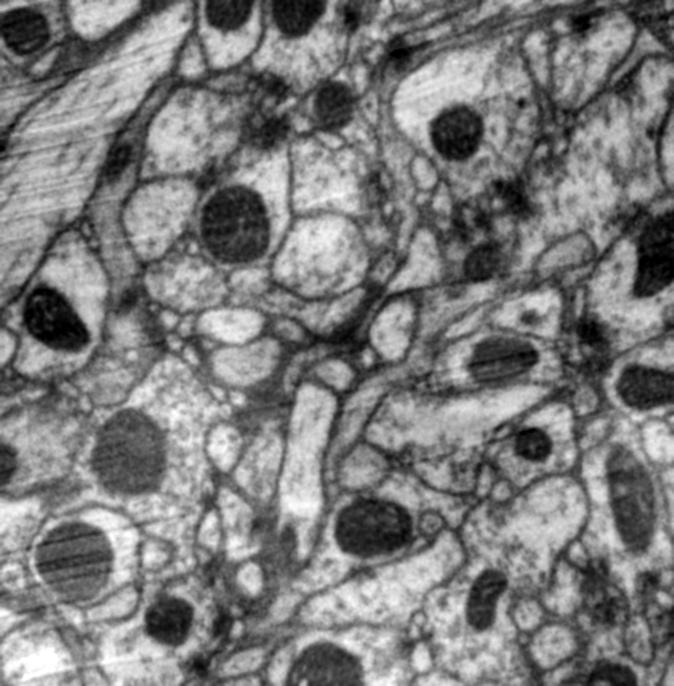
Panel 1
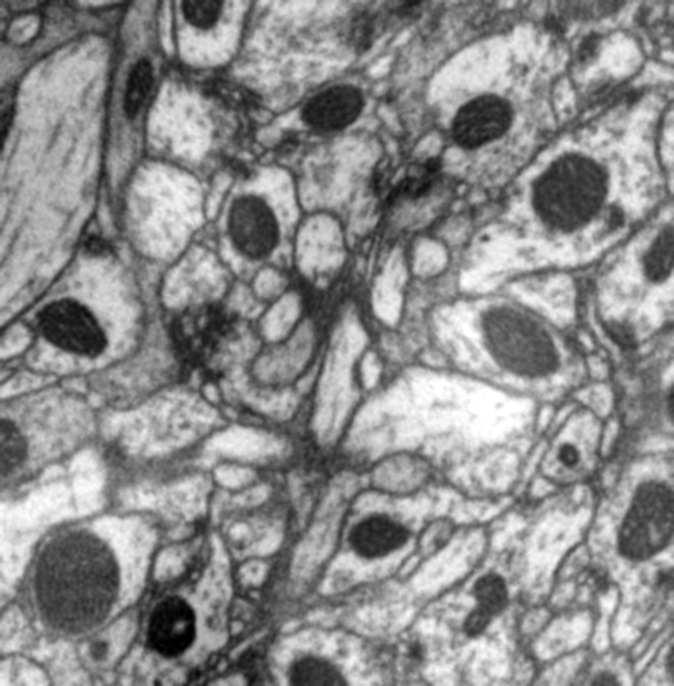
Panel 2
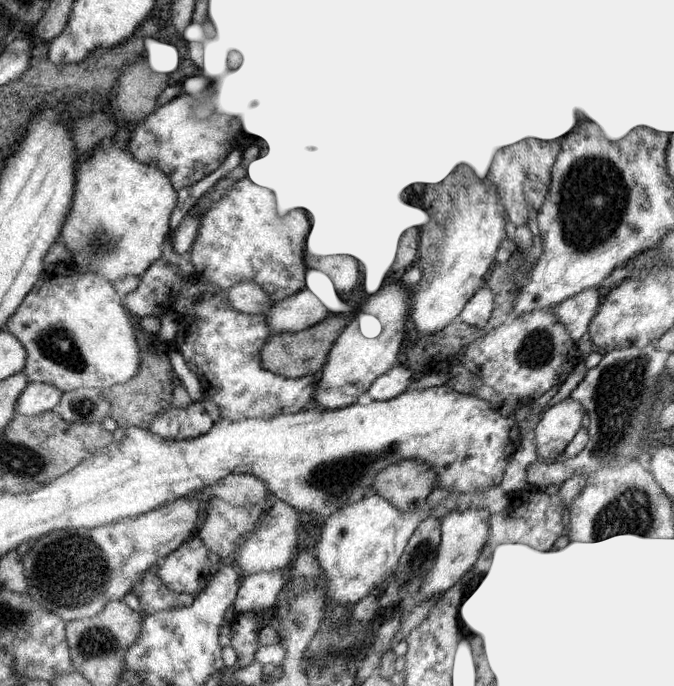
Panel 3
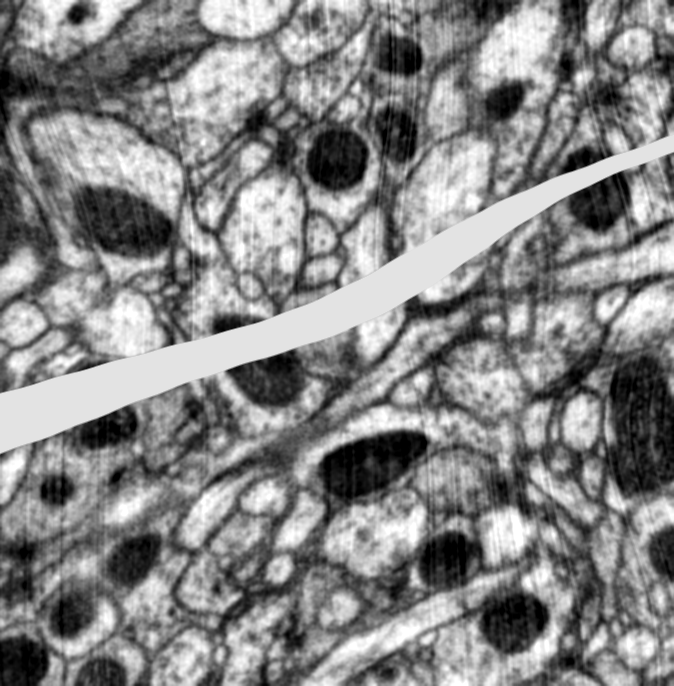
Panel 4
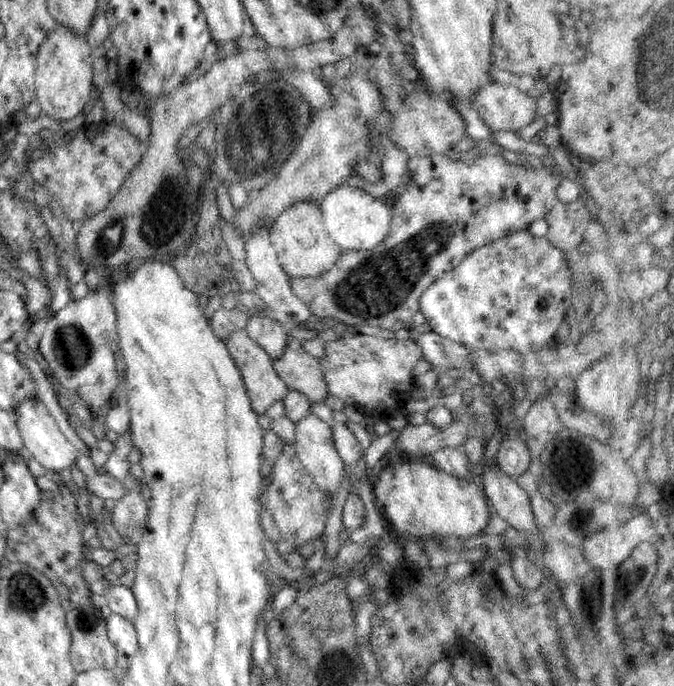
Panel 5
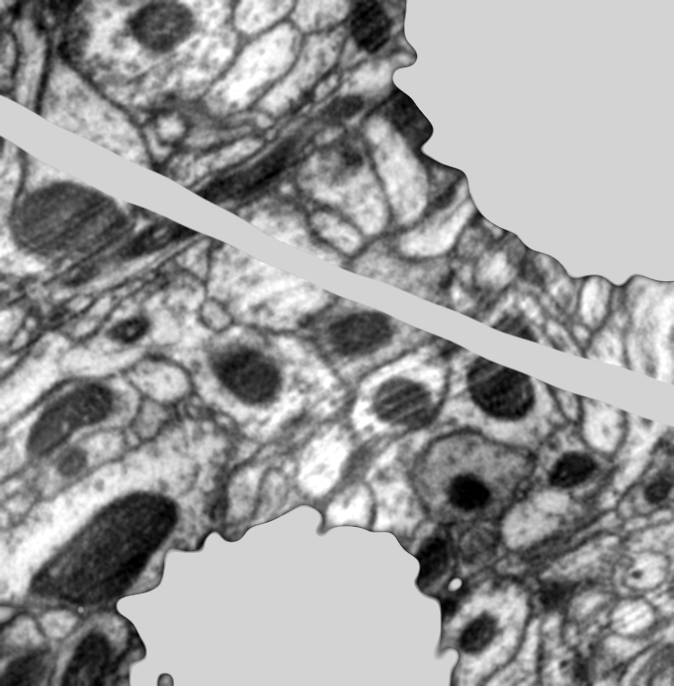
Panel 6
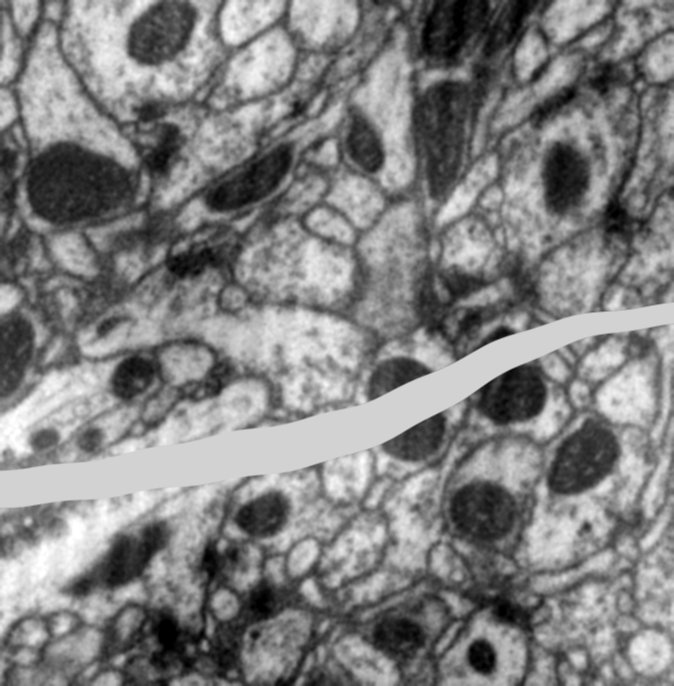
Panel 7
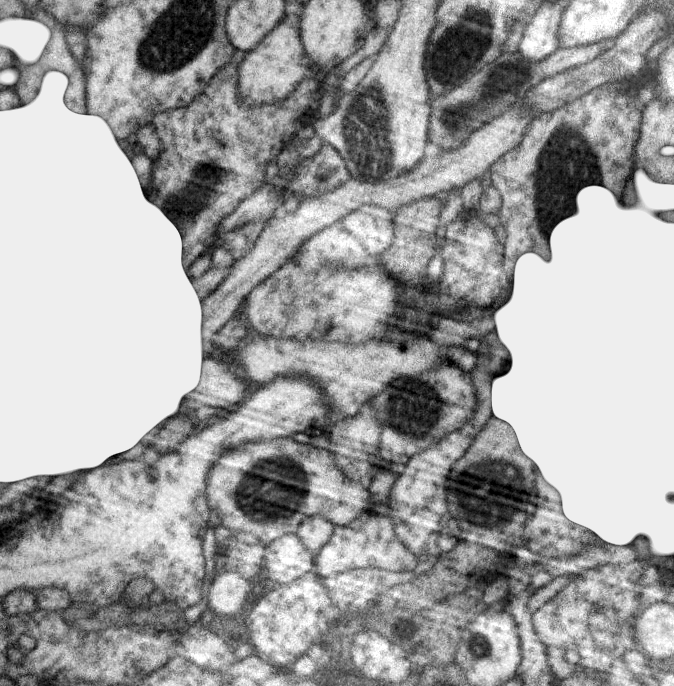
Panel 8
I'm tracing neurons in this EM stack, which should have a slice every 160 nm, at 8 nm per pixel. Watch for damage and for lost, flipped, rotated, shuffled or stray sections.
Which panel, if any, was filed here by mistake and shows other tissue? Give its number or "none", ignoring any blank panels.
5

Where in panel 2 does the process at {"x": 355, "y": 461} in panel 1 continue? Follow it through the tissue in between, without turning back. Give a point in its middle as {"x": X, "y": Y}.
{"x": 404, "y": 475}

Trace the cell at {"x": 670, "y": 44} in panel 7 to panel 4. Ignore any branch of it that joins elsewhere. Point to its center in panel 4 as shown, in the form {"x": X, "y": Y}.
{"x": 633, "y": 50}

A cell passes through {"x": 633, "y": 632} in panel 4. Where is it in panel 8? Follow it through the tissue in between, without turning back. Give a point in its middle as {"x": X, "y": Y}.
{"x": 662, "y": 631}

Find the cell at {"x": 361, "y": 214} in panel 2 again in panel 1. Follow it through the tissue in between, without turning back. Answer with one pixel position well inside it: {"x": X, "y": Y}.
{"x": 343, "y": 181}

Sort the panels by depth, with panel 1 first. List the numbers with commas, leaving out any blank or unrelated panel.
1, 2, 3, 4, 6, 7, 8

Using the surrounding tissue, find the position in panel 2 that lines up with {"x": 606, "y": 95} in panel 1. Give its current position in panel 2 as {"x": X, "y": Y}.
{"x": 607, "y": 108}

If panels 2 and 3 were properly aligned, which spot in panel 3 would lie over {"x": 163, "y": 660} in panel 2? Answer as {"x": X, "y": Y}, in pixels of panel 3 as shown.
{"x": 159, "y": 665}

